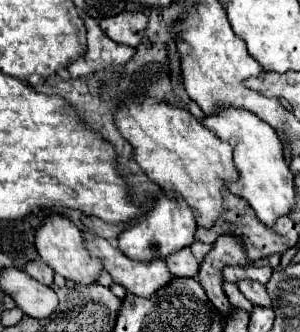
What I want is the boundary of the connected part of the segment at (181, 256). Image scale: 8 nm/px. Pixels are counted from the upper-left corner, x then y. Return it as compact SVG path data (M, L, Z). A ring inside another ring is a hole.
M183 248L165 258L169 270L177 278L195 278L199 272L199 260L191 254L191 248Z

